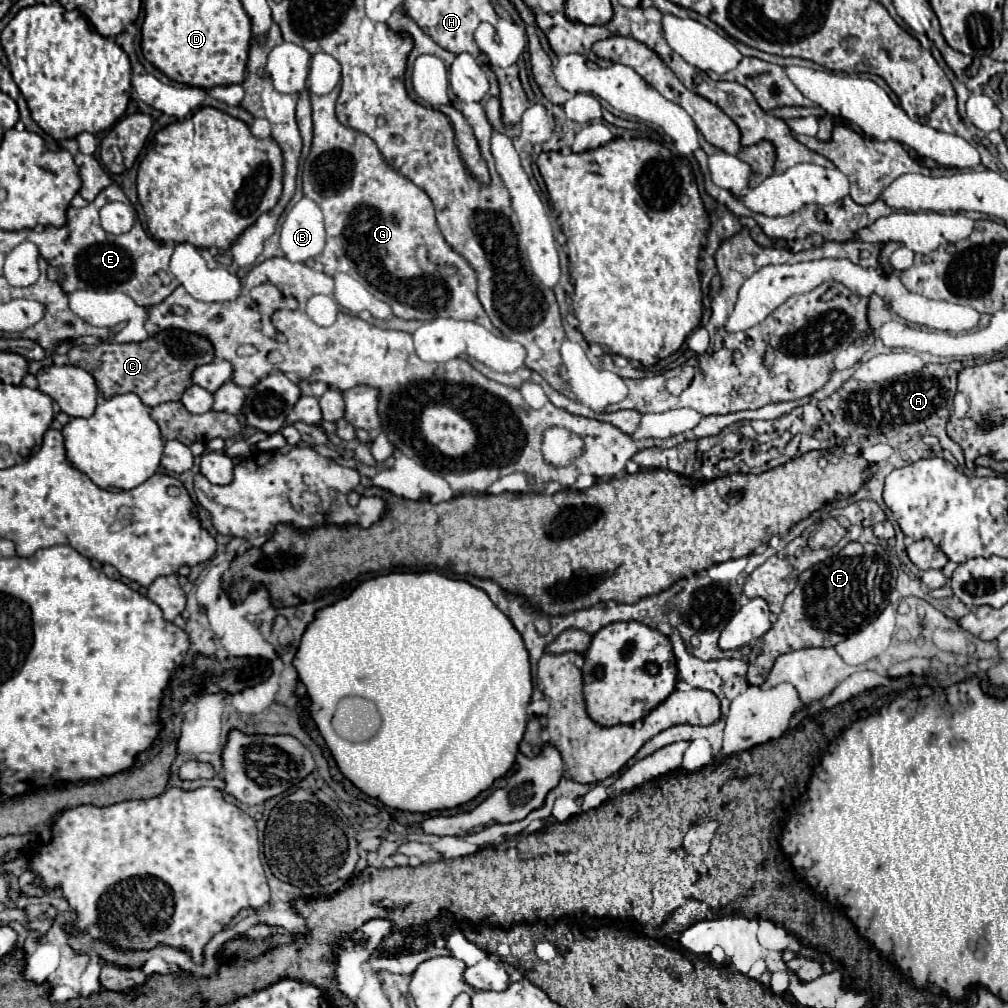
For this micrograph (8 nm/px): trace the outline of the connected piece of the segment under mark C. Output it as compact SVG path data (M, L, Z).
M162 330L156 336L150 336L148 340L138 342L138 344L92 344L92 346L80 344L80 346L72 346L72 350L68 352L68 360L72 366L84 368L86 372L90 372L94 376L102 398L112 398L116 394L134 392L142 400L144 406L152 408L152 406L158 406L164 402L180 400L184 390L188 386L192 386L194 368L214 362L214 348L212 348L210 340L200 334L192 334L186 330Z

